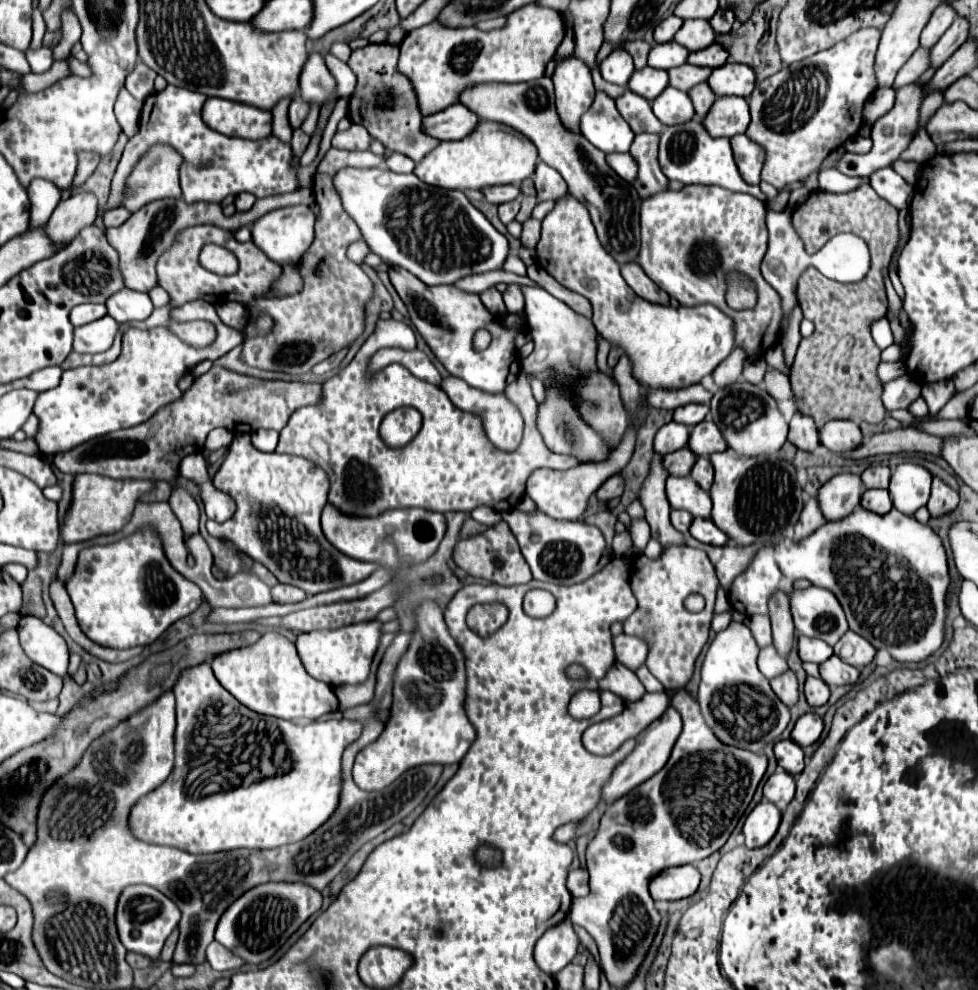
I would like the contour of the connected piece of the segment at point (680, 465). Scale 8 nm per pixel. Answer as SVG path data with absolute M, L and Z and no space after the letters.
M681 448L677 452L665 454L661 458L661 464L669 472L669 476L689 476L689 468L695 464L697 456L689 452L689 448Z

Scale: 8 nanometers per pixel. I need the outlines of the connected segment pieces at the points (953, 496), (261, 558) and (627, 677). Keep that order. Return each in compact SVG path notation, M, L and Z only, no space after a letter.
M933 478L933 488L931 488L931 498L929 498L929 512L933 518L941 518L949 512L953 512L959 504L959 494L955 490L951 490L945 482L941 482L939 478Z
M235 434L231 448L229 448L229 454L227 454L223 466L219 468L219 472L215 474L213 484L217 490L229 494L235 500L237 510L225 524L209 522L207 524L209 534L233 542L249 558L253 558L255 562L261 562L281 584L297 586L297 588L305 590L307 594L319 594L325 590L333 590L333 588L361 582L373 570L377 570L377 564L357 562L357 560L345 556L323 536L319 518L321 518L323 506L327 504L329 478L327 478L325 470L319 468L317 464L313 464L305 458L299 458L299 456L291 456L291 454L259 452L251 444L249 434Z
M615 664L609 670L609 674L599 680L599 686L603 690L611 690L611 692L619 694L625 702L635 702L645 694L645 688L639 682L639 678L635 676L635 672L631 672L629 668L625 668L621 664Z

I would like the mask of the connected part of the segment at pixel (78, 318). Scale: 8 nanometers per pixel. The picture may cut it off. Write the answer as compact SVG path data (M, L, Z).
M79 304L71 310L71 322L73 326L83 326L93 320L99 320L107 314L105 304Z

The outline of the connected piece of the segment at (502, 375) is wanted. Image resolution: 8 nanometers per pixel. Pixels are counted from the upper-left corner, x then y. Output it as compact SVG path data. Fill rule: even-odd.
M399 266L389 268L389 278L397 294L405 302L411 322L415 324L423 340L429 344L429 348L433 350L437 360L447 368L449 374L489 394L499 394L505 390L509 380L513 380L521 369L517 348L515 348L515 338L525 328L525 322L527 322L525 312L517 314L521 320L521 326L509 328L483 306L479 294L465 292L457 286L427 286L425 282L417 280L417 276L413 276L409 270L399 268ZM479 328L489 330L493 336L491 346L483 352L475 352L471 348L473 334Z

